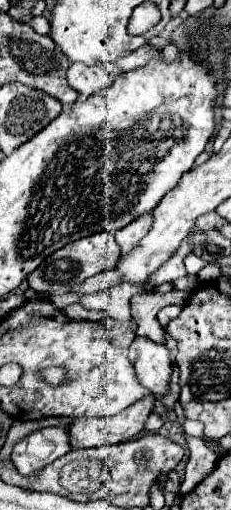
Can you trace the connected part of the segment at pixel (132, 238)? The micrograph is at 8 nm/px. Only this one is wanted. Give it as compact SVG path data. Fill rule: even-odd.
M152 213L134 221L130 227L122 227L122 231L116 233L116 243L120 245L122 253L130 251L130 247L134 247L134 243L138 243L146 231L150 231L150 223L152 223Z

